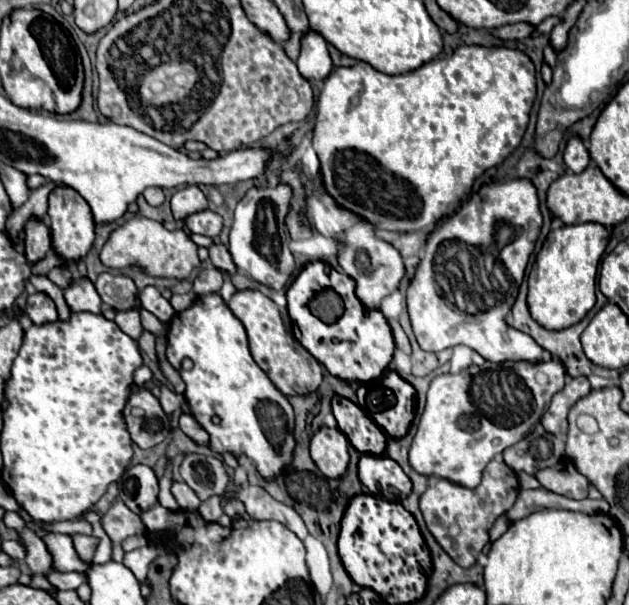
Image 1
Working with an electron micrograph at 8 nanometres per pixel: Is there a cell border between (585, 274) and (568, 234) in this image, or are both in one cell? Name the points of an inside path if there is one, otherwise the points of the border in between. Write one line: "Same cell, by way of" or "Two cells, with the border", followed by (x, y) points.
Same cell, by way of (578, 238)

